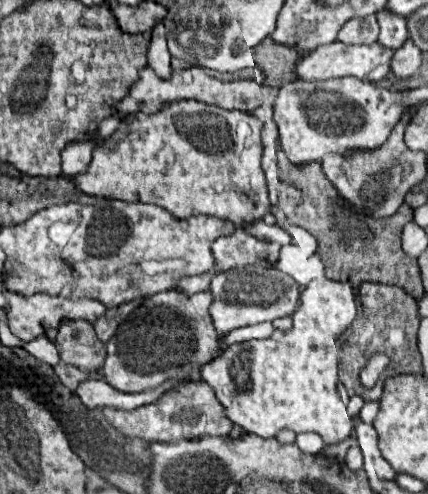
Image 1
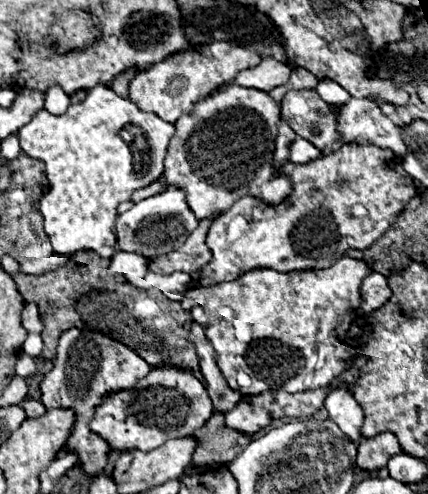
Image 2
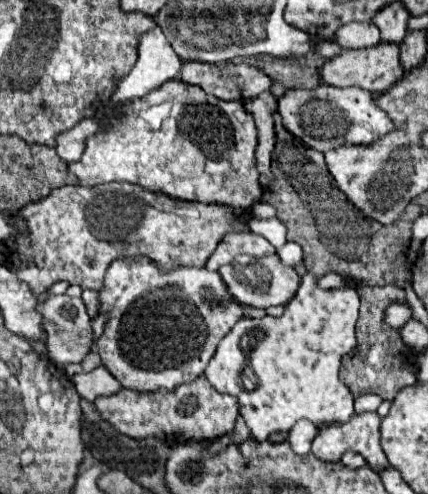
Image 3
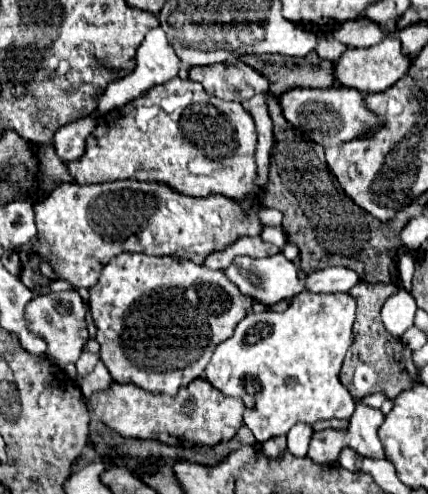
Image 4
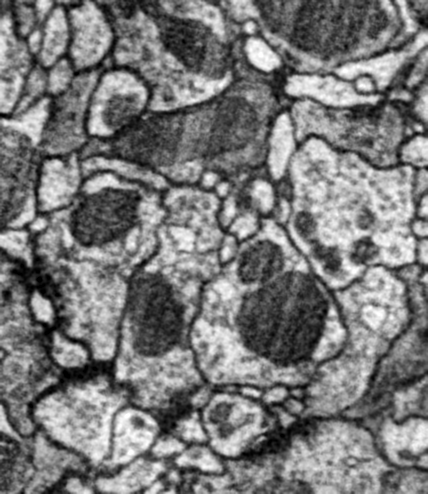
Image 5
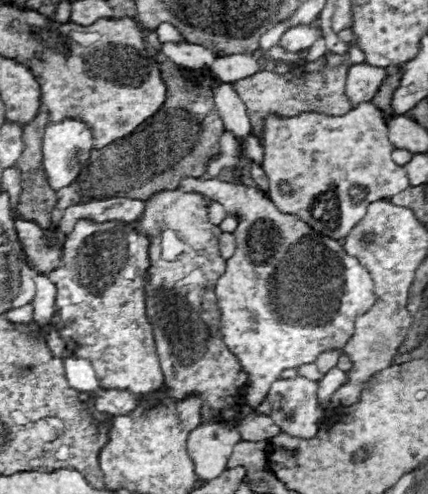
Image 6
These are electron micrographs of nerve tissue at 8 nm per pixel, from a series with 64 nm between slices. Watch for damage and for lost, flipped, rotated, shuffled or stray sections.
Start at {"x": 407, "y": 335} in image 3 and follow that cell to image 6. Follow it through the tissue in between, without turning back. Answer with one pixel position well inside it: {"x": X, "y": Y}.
{"x": 298, "y": 37}

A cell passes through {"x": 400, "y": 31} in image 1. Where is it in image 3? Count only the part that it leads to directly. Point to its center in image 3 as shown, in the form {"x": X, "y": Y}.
{"x": 393, "y": 22}

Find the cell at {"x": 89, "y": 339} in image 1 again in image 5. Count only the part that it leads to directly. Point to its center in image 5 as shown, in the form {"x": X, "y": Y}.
{"x": 233, "y": 421}

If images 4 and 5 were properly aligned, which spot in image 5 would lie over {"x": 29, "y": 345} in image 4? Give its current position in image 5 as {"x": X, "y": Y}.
{"x": 253, "y": 453}

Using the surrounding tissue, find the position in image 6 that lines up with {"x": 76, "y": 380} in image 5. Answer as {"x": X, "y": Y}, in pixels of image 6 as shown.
{"x": 136, "y": 422}

